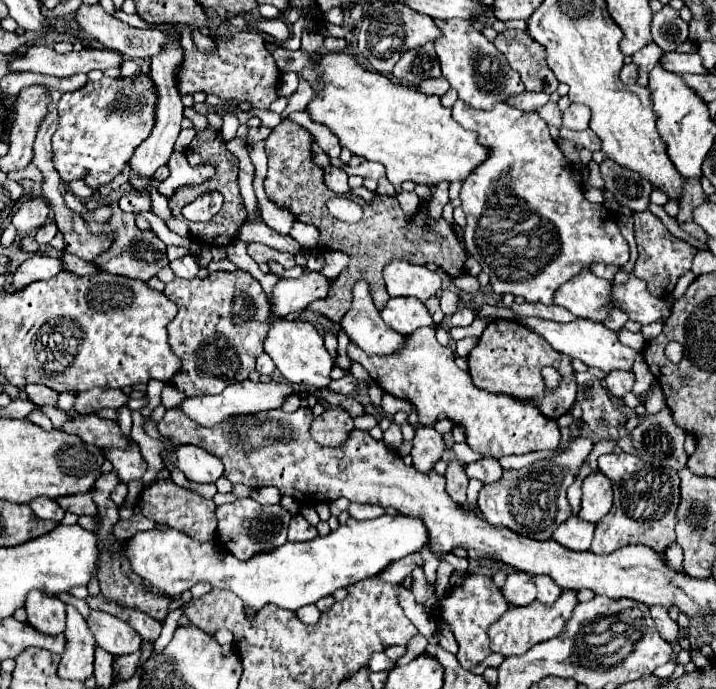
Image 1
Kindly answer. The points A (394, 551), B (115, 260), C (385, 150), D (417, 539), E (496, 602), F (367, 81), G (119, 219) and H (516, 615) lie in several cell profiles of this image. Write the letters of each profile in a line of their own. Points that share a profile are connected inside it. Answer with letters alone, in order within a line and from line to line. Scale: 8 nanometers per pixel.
A D
B G
C F
E
H

